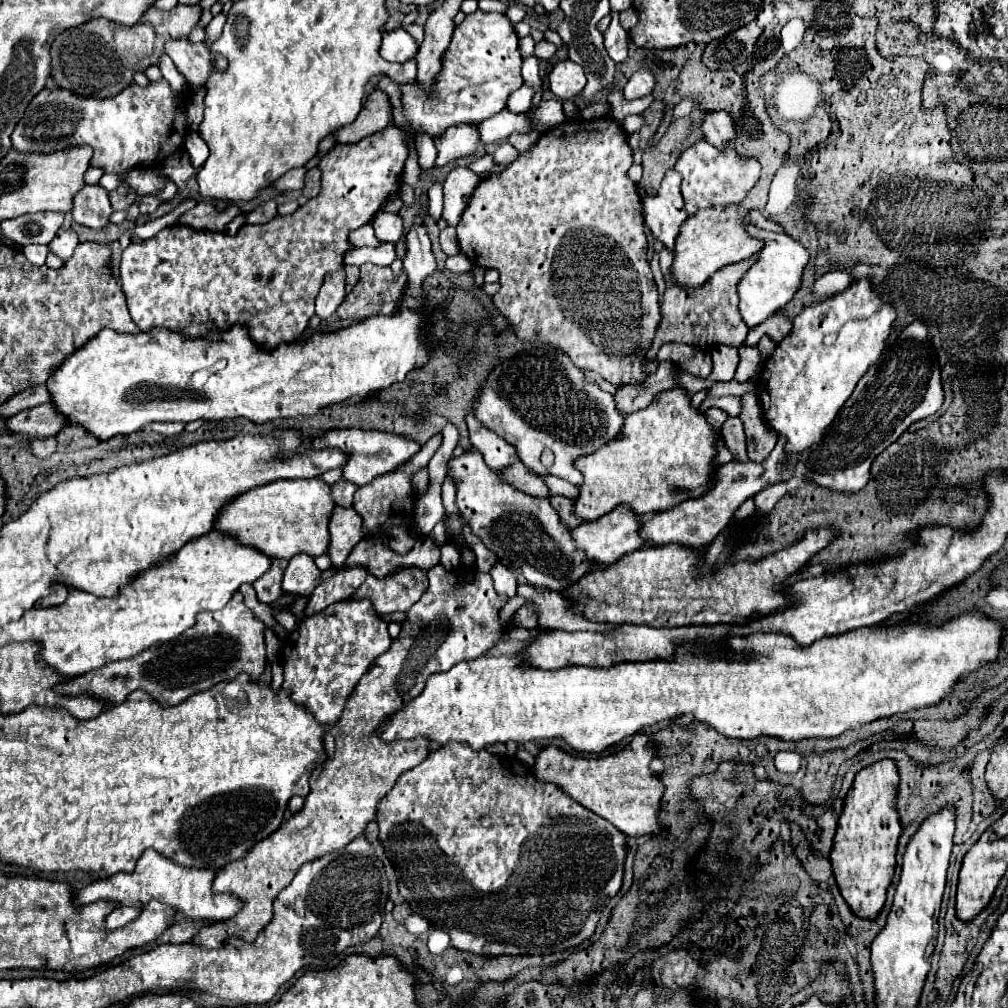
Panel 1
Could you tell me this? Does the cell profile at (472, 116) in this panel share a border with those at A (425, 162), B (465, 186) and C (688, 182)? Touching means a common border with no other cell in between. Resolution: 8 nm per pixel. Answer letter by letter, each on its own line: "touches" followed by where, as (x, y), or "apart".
A: touches (424, 133)
B: apart
C: apart

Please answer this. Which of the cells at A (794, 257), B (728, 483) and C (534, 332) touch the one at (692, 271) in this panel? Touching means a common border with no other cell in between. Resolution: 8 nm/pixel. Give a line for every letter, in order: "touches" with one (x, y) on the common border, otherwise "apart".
A: touches (756, 237)
B: apart
C: apart

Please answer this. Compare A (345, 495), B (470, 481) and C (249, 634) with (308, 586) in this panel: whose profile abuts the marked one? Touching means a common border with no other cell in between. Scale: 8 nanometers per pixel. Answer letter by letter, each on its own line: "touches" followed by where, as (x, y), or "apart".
A: apart
B: apart
C: apart

